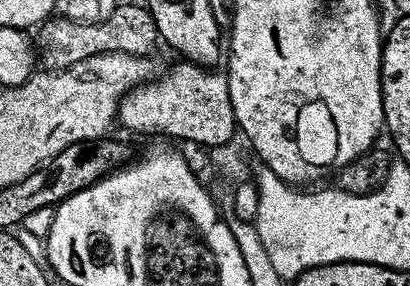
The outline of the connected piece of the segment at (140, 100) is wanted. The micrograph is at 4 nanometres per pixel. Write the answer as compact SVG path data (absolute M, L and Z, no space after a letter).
M193 60L179 61L162 78L134 86L120 99L116 121L137 134L166 134L206 148L226 144L239 130L228 77L217 70L204 70Z

